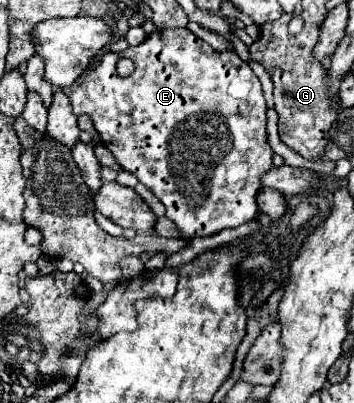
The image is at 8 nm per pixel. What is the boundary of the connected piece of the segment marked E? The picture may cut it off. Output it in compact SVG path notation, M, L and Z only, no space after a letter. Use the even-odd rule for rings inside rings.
M160 29L160 31L154 31L152 35L148 35L144 43L140 43L136 47L128 47L122 53L112 53L112 51L102 53L98 63L90 71L84 73L82 83L68 93L68 99L70 99L74 115L88 115L92 119L94 129L100 135L100 141L104 143L106 149L112 151L112 155L122 165L122 169L134 173L138 177L138 181L144 183L166 205L166 217L170 221L174 221L174 225L180 231L182 239L208 237L208 235L214 235L214 233L218 233L218 231L222 231L226 227L238 227L238 225L242 225L246 221L252 221L256 217L256 213L258 213L256 193L260 189L260 177L262 177L262 173L266 173L272 167L274 151L270 149L268 139L266 139L266 113L264 113L266 101L264 101L264 95L262 95L260 81L254 75L254 71L248 67L248 63L244 63L236 55L236 52L218 52L214 50L200 37L196 37L190 29ZM120 57L128 57L130 61L134 61L132 75L128 75L128 77L118 75L116 63L118 63Z

